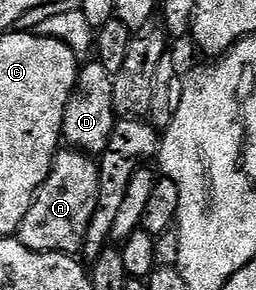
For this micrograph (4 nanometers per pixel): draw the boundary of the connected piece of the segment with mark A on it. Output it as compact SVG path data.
M59 151L54 157L48 178L38 187L28 214L19 226L16 238L32 252L74 254L86 240L88 222L96 208L98 165L85 152Z

